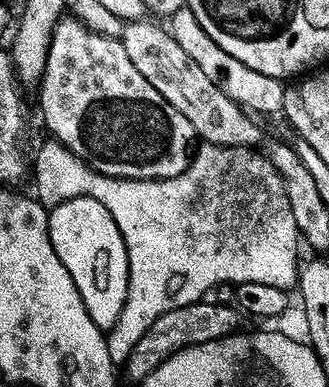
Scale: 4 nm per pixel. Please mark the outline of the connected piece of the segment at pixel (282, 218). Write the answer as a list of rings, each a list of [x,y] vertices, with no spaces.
[[[48,140],[48,143],[36,154],[36,191],[34,191],[34,194],[41,204],[49,208],[55,208],[66,204],[67,201],[76,200],[78,197],[92,197],[109,209],[124,237],[129,256],[129,294],[118,322],[114,324],[112,330],[107,331],[110,360],[118,368],[128,363],[130,352],[136,347],[138,340],[142,340],[142,336],[146,336],[146,332],[150,332],[150,328],[154,328],[154,324],[159,318],[166,316],[166,312],[174,312],[174,308],[186,308],[195,302],[205,301],[211,295],[208,293],[215,288],[216,282],[266,284],[287,292],[299,285],[302,258],[299,258],[298,252],[300,248],[302,249],[302,237],[296,224],[296,218],[294,218],[294,212],[291,210],[288,191],[289,187],[286,185],[280,172],[276,170],[275,164],[271,162],[268,154],[261,152],[259,149],[248,149],[244,146],[201,145],[195,151],[192,163],[188,165],[187,172],[177,178],[162,180],[161,182],[143,182],[142,180],[130,180],[129,178],[107,178],[104,174],[99,174],[97,170],[93,170],[77,154],[71,154],[63,144],[55,140]]]

